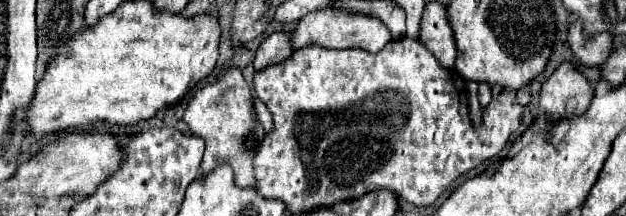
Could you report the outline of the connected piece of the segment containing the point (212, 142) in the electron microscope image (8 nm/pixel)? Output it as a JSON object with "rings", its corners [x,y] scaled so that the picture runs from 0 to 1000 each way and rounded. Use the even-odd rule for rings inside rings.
{"rings":[[[366,319],[350,375],[318,412],[296,505],[292,560],[327,653],[327,718],[321,755],[324,801],[334,801],[343,764],[366,755],[375,792],[375,847],[382,866],[401,866],[411,838],[404,801],[404,727],[423,634],[423,606],[407,542],[404,440],[382,319]]]}

